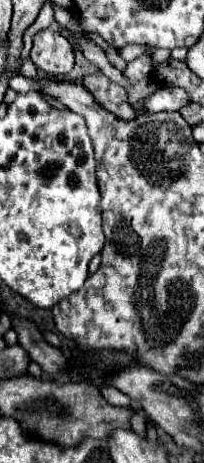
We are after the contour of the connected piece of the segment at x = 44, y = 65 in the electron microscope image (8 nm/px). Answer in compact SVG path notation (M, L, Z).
M46 28L34 36L30 60L40 72L50 76L66 76L74 68L74 50L58 30Z

